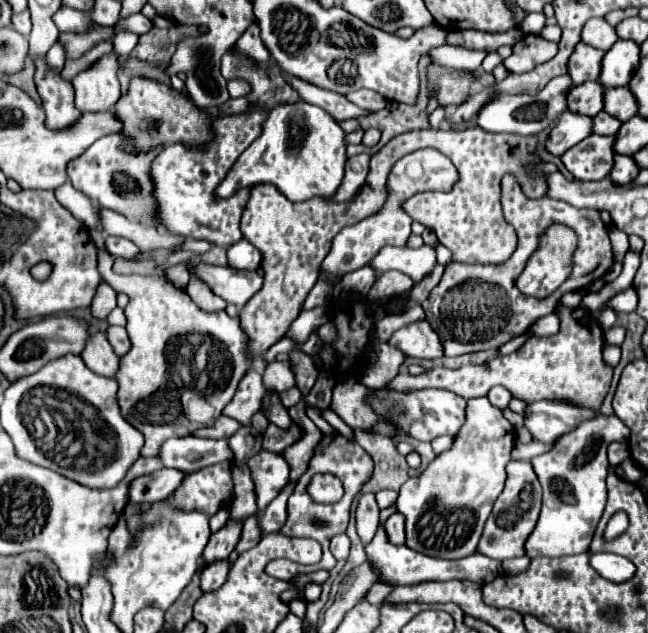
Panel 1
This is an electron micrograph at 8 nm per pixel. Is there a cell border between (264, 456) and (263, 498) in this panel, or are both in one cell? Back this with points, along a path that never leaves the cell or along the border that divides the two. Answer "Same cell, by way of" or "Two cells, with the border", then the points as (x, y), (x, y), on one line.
Same cell, by way of (276, 467), (273, 479)

